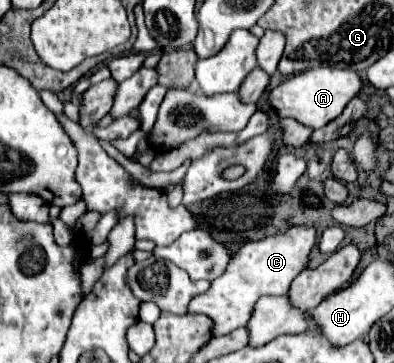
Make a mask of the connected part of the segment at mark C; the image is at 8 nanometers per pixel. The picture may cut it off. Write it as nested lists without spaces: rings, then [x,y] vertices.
[[[292,226],[276,236],[244,244],[238,250],[238,254],[234,254],[234,262],[230,262],[226,272],[210,284],[210,290],[190,302],[190,312],[210,316],[214,320],[216,336],[230,334],[236,328],[246,326],[254,310],[254,304],[262,294],[286,294],[290,290],[292,280],[302,270],[308,268],[314,244],[316,244],[314,226]]]

